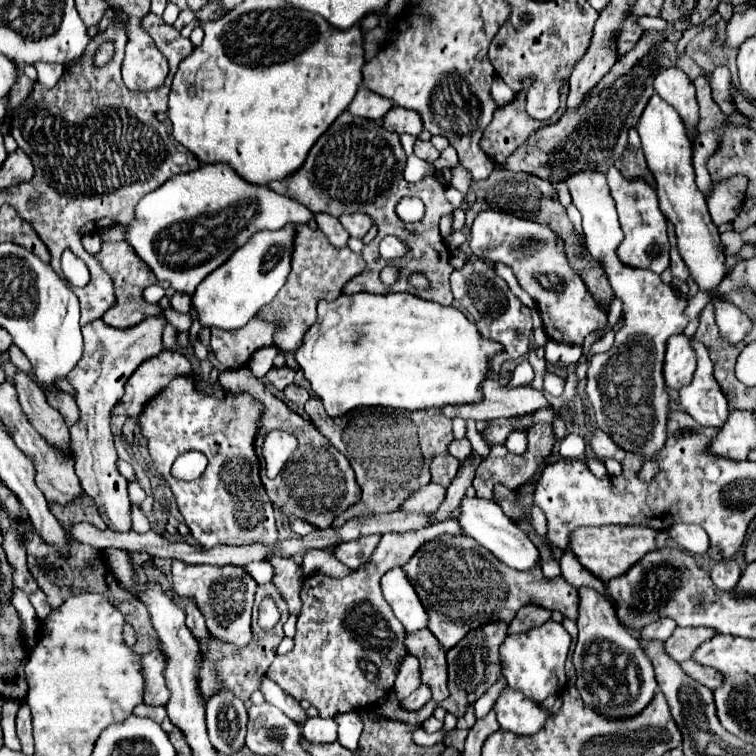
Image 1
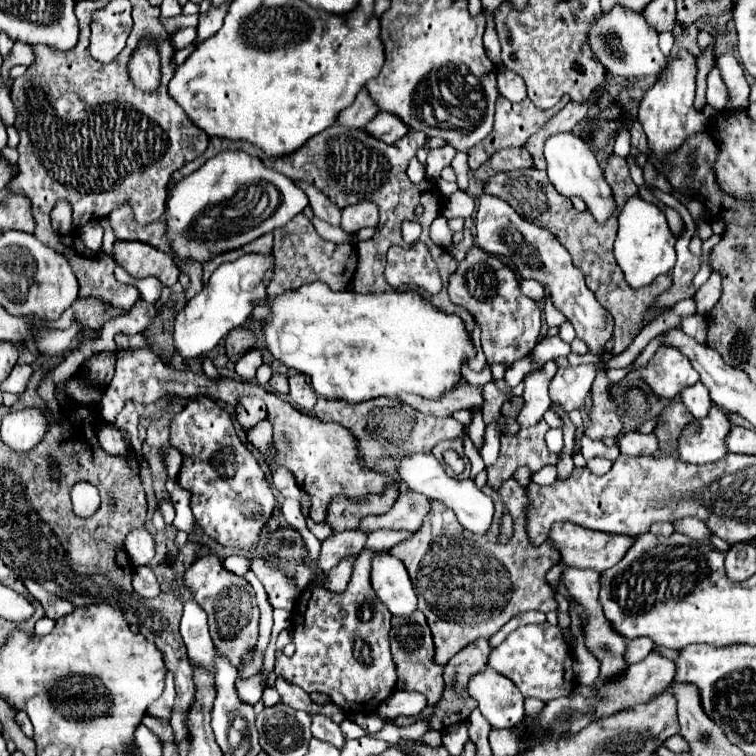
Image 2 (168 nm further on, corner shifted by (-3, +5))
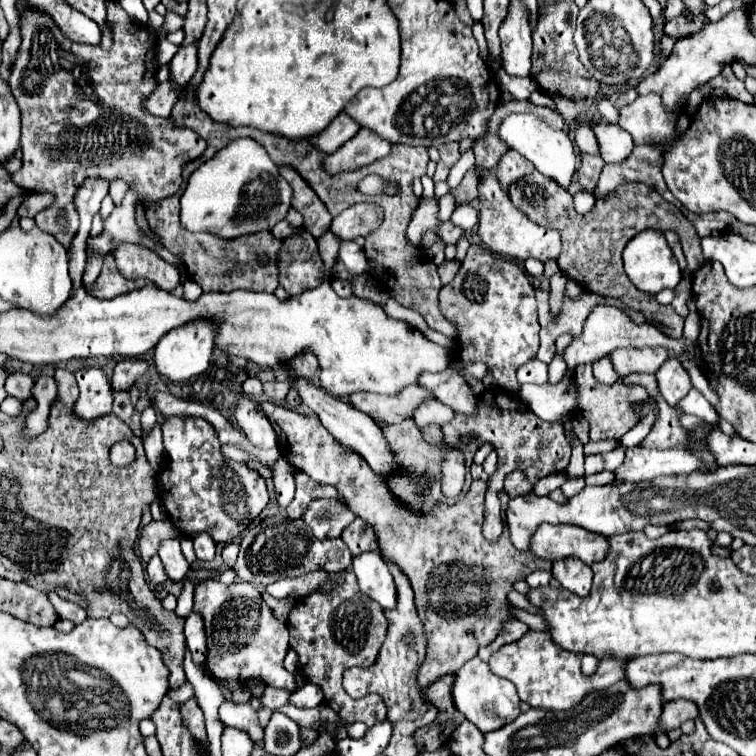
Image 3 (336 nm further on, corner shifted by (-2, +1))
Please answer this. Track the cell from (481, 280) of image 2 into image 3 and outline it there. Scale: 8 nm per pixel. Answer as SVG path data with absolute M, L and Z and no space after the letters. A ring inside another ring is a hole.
M472 243L454 281L440 291L440 311L458 329L450 367L460 373L464 365L482 361L490 367L496 383L510 391L520 389L516 369L534 359L540 345L534 287L522 271L516 261Z

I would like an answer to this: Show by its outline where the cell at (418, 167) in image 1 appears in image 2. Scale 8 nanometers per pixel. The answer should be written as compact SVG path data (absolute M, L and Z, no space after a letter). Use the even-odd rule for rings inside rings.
M413 157L413 159L409 161L407 175L409 175L411 183L419 183L419 181L423 181L423 179L425 179L425 165L423 165L417 157Z

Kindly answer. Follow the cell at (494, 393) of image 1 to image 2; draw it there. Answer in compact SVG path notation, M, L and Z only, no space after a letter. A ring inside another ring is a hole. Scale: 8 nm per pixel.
M461 383L453 391L447 391L441 399L421 399L419 395L399 395L401 401L409 403L425 415L445 417L453 415L459 409L481 409L483 407L483 389L479 385Z

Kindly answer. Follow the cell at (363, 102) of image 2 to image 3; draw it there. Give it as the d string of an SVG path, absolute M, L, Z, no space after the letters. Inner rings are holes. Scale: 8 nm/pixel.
M340 113L324 131L320 131L318 135L310 137L308 141L312 143L312 147L316 147L320 153L334 153L338 147L342 147L348 139L352 139L356 133L360 131L360 127L356 127L356 123L352 123L352 119L348 119L348 115Z

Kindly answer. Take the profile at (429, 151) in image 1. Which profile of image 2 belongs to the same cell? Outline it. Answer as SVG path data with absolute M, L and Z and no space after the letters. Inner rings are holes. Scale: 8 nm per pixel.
M451 145L439 147L439 149L429 149L427 153L427 179L439 179L439 173L443 167L451 165L453 157L455 157L455 149Z

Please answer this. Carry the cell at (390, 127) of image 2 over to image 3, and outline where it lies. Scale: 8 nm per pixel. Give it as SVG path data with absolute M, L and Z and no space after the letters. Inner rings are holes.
M360 129L348 143L344 143L338 151L330 153L324 159L324 171L330 175L340 175L346 171L354 171L358 167L366 167L376 159L388 155L390 143L384 143L378 135Z

